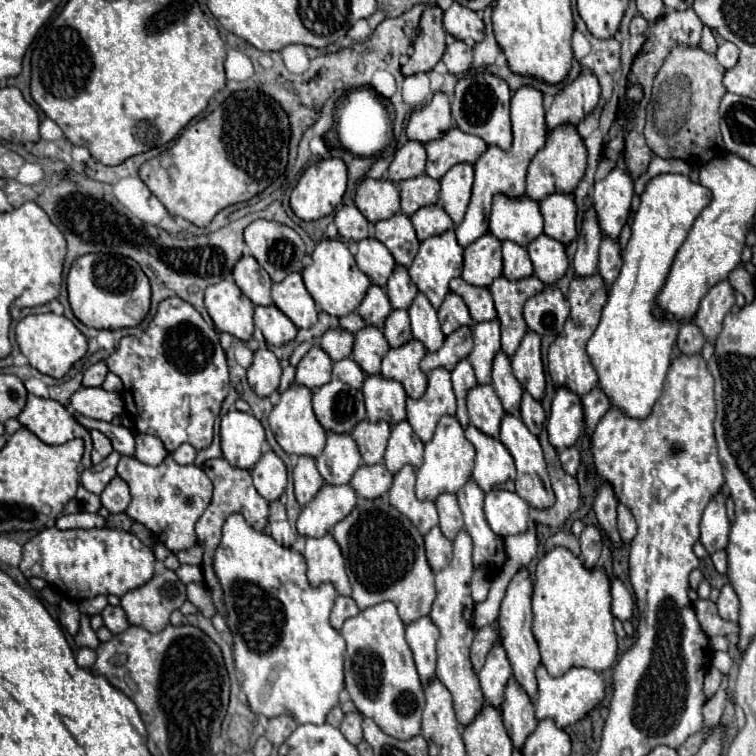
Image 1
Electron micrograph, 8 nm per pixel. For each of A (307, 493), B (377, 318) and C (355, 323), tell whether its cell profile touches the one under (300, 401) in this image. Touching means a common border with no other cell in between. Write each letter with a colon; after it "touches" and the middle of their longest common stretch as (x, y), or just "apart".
A: touches (307, 455)
B: apart
C: apart

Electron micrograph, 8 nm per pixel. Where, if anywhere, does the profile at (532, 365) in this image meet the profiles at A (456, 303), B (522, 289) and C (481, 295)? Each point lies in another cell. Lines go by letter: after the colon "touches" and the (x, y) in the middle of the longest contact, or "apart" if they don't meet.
A: apart
B: touches (519, 345)
C: apart

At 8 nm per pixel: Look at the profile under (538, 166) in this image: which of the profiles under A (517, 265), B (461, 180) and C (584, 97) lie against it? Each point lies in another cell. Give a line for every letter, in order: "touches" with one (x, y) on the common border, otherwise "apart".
A: apart
B: apart
C: touches (561, 125)

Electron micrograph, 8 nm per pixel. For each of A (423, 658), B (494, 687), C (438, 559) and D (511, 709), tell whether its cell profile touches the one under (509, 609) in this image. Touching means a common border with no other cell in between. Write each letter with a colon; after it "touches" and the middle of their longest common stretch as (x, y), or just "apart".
A: apart
B: touches (508, 659)
C: apart
D: touches (522, 688)

